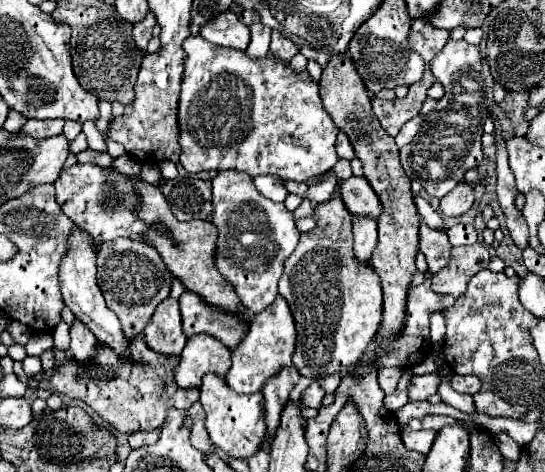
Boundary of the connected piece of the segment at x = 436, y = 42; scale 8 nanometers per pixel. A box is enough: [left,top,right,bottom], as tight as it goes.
[408,20,448,66]

